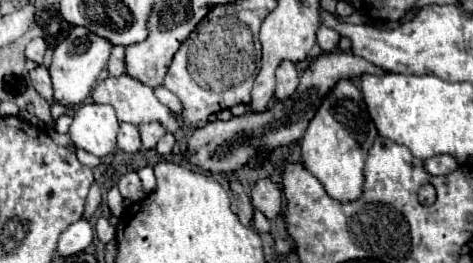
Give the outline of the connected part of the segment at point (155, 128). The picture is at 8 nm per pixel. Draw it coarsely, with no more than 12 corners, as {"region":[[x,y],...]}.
{"region":[[158,123],[140,125],[144,149],[154,149],[158,139],[168,133]]}

